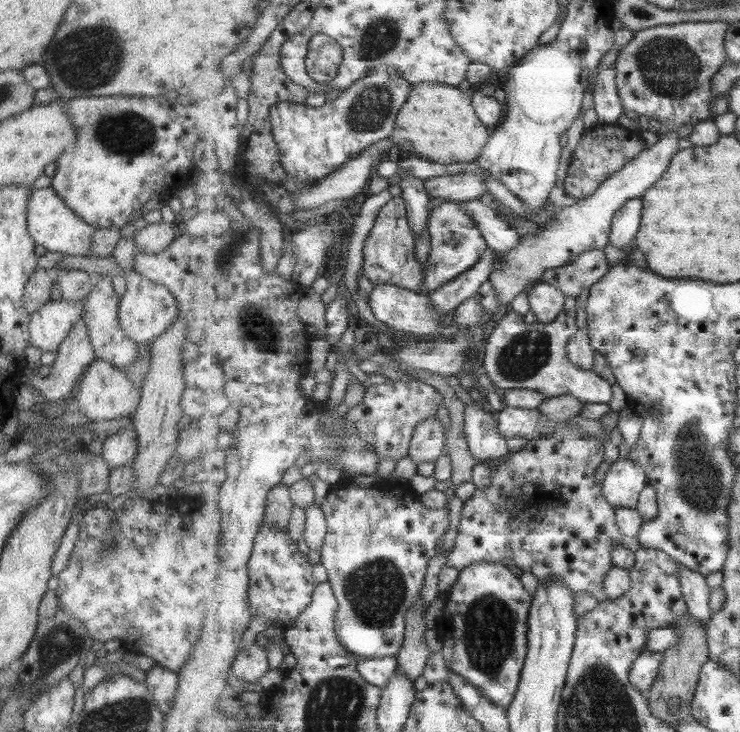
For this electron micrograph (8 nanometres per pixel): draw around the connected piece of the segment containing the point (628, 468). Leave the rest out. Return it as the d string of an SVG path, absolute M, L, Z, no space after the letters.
M621 458L611 466L603 487L605 498L615 508L631 508L636 510L640 504L640 496L648 487L645 470L631 458Z

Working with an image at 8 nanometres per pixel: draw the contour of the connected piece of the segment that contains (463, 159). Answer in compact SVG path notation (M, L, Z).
M425 82L413 86L413 90L408 99L409 104L401 109L397 117L397 124L391 139L404 150L417 152L419 157L437 161L439 164L453 163L476 163L484 151L485 145L489 142L492 135L492 128L485 126L473 108L472 96L467 92L459 90L446 84Z

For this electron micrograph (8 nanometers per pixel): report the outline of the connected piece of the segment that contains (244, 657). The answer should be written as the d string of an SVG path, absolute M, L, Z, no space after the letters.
M255 642L252 645L243 647L238 652L231 675L252 684L253 682L260 682L261 678L269 671L267 649Z

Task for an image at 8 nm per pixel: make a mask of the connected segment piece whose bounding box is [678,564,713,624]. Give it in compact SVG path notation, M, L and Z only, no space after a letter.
M678 564L681 569L681 587L685 595L685 600L688 601L689 612L703 624L707 624L711 614L710 594L712 589L707 586L707 580L703 574L693 572L685 565Z

